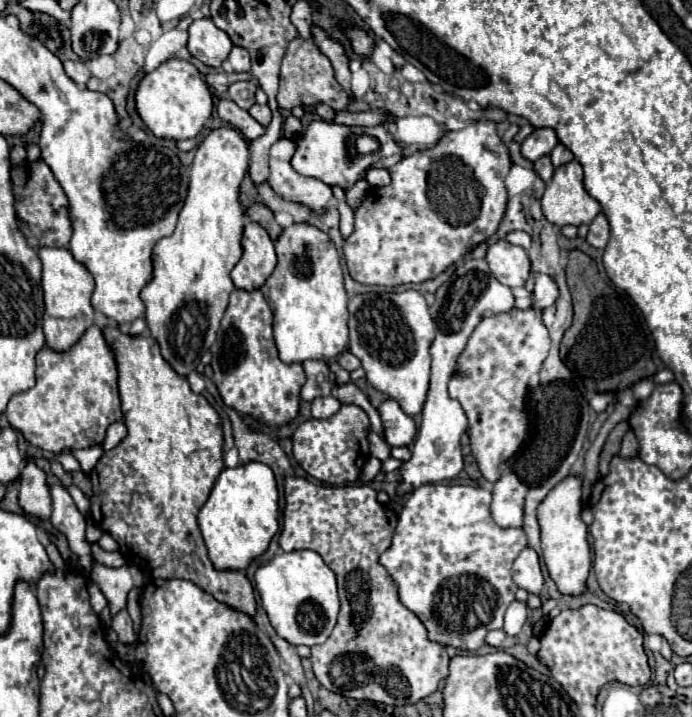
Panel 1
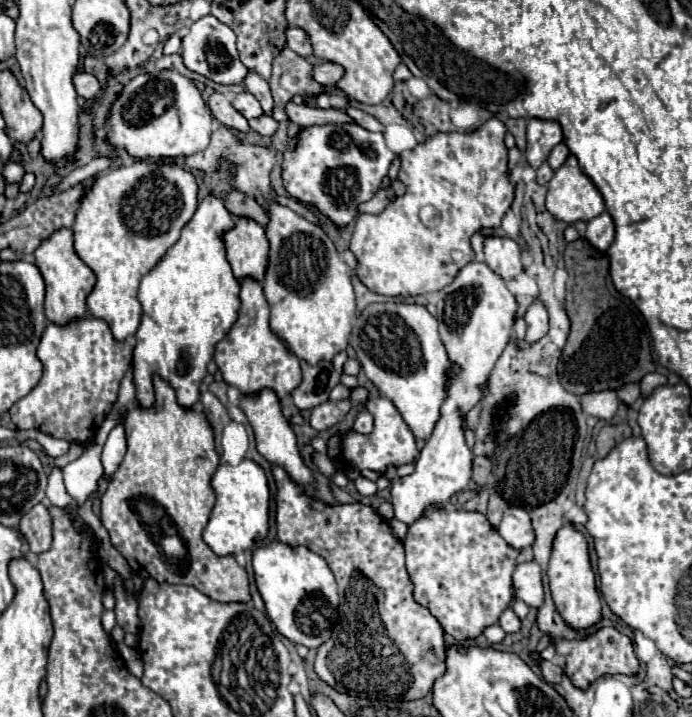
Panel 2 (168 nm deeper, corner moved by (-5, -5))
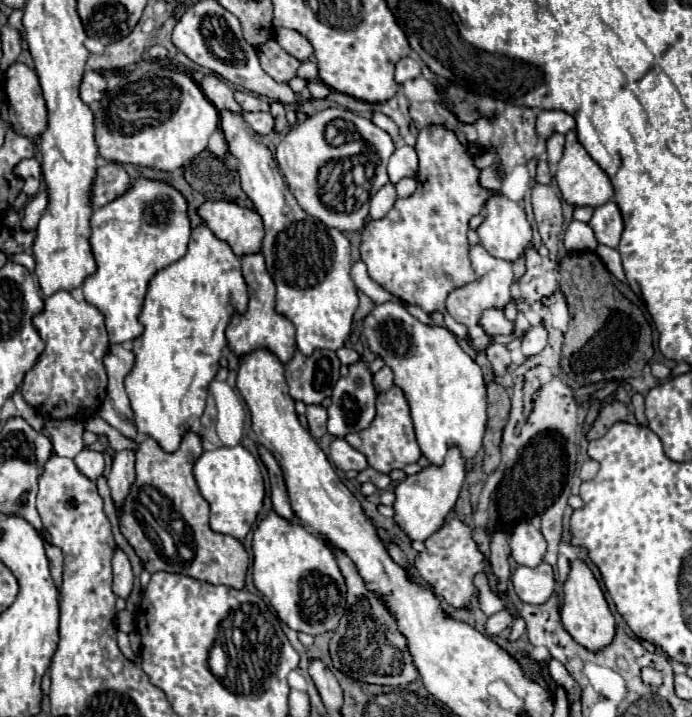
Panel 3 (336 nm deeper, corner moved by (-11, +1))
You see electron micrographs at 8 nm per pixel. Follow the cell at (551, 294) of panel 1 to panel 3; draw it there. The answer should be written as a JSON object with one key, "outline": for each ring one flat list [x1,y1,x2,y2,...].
{"outline":[[538,323,522,337,522,353,526,357,536,355,546,347,546,341,548,341,548,331,546,331,544,323]]}

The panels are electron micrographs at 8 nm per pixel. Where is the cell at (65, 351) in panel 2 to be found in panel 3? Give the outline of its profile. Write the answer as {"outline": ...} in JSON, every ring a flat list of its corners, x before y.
{"outline":[[60,291,44,299,44,311,34,317,46,349,38,365,26,375,22,385,24,401,42,417,50,419,84,419,96,415,106,399,108,373,104,357,110,353,110,339,106,333,104,315,86,301,76,301,72,293]]}

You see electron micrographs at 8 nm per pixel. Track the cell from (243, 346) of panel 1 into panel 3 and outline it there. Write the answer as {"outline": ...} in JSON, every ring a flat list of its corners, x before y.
{"outline":[[262,253,244,255,242,257,242,273,244,273,244,279,248,285,250,301,248,301,246,313,234,315,234,319,230,321,230,325,226,329,228,347,234,351,236,357,244,357,256,349,266,349,266,351,274,353,282,365,286,365,294,357,294,351,296,351,296,331,294,331,294,325,284,315,278,315,274,311,276,289,274,289,272,277,266,271]]}

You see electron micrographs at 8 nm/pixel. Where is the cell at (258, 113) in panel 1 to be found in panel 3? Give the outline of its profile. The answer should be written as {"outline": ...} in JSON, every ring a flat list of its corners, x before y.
{"outline":[[244,113,244,117,260,135,268,135,274,131,274,117,270,113]]}

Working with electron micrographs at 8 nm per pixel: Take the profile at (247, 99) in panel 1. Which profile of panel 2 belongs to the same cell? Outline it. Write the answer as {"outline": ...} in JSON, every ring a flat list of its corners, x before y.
{"outline":[[248,91,238,93,238,95,234,97,232,105,234,105,234,109,240,111,246,119,254,119,254,117,262,115,262,107,260,107,260,103,258,103,258,101,254,99,254,95,250,95]]}

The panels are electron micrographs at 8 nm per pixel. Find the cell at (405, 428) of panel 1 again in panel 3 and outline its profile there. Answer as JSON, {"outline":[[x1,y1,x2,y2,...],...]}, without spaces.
{"outline":[[392,387,390,391,378,395,378,413,370,427,366,427,358,433,348,433,344,439,354,449,358,449,362,455,366,455,368,465,380,473,390,473,392,469,402,469,404,465,416,463,422,457,416,435,414,435,408,403,404,399,404,393,398,387]]}

